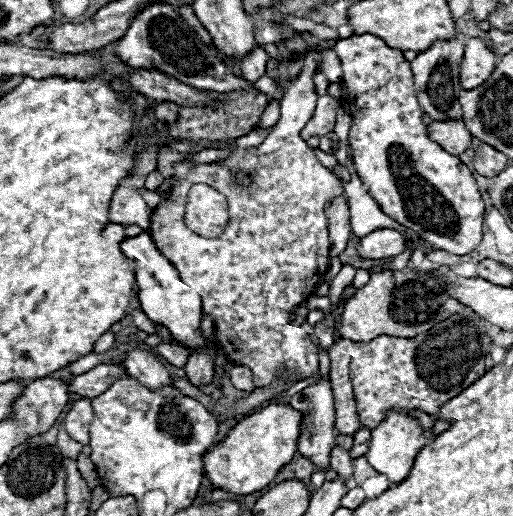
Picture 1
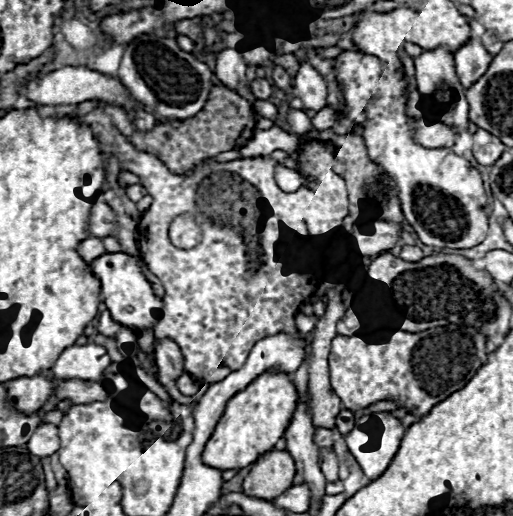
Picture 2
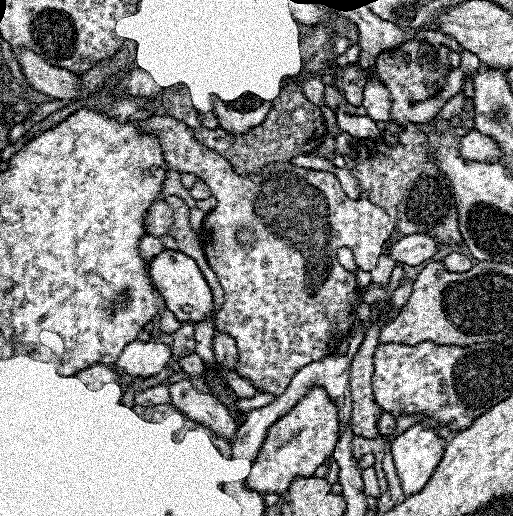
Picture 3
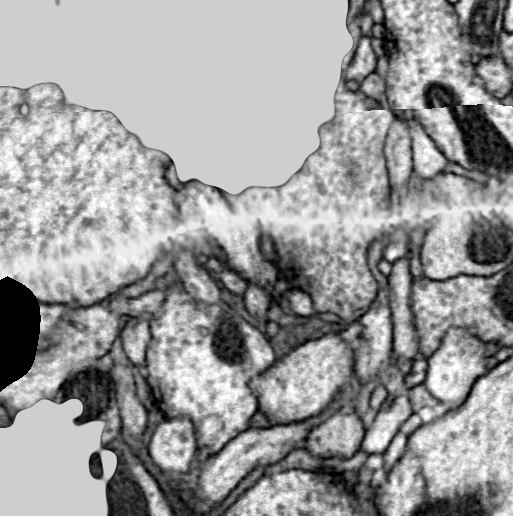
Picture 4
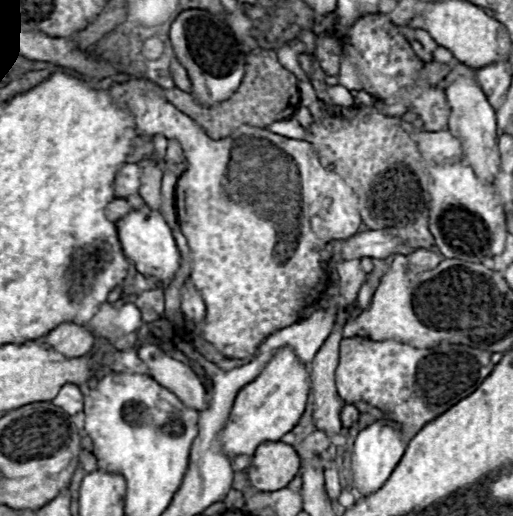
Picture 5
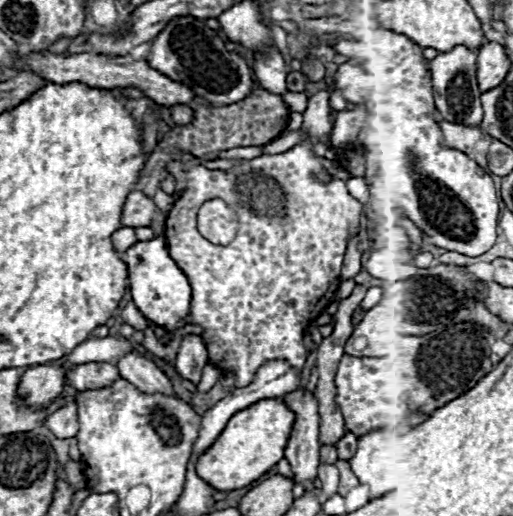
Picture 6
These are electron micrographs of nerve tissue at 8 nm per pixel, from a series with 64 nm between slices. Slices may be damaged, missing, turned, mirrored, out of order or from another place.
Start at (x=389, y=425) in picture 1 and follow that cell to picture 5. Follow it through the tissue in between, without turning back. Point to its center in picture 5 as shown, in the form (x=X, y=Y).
(x=377, y=450)

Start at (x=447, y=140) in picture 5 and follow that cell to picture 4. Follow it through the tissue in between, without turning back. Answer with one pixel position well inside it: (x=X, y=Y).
(x=498, y=78)

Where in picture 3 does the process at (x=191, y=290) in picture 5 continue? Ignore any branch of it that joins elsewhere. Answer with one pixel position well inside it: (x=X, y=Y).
(x=226, y=349)

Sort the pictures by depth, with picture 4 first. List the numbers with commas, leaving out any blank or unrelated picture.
4, 1, 6, 2, 3, 5

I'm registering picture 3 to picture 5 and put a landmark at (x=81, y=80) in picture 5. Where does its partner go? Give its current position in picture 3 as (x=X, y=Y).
(x=106, y=118)

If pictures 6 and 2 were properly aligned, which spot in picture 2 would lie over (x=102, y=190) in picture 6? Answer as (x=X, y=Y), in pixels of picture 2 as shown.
(x=71, y=204)

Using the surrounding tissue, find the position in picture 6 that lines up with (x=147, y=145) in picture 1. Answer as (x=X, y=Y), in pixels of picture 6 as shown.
(x=165, y=151)

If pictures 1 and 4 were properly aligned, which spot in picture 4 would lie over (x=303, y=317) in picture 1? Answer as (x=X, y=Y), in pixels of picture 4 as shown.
(x=381, y=253)

